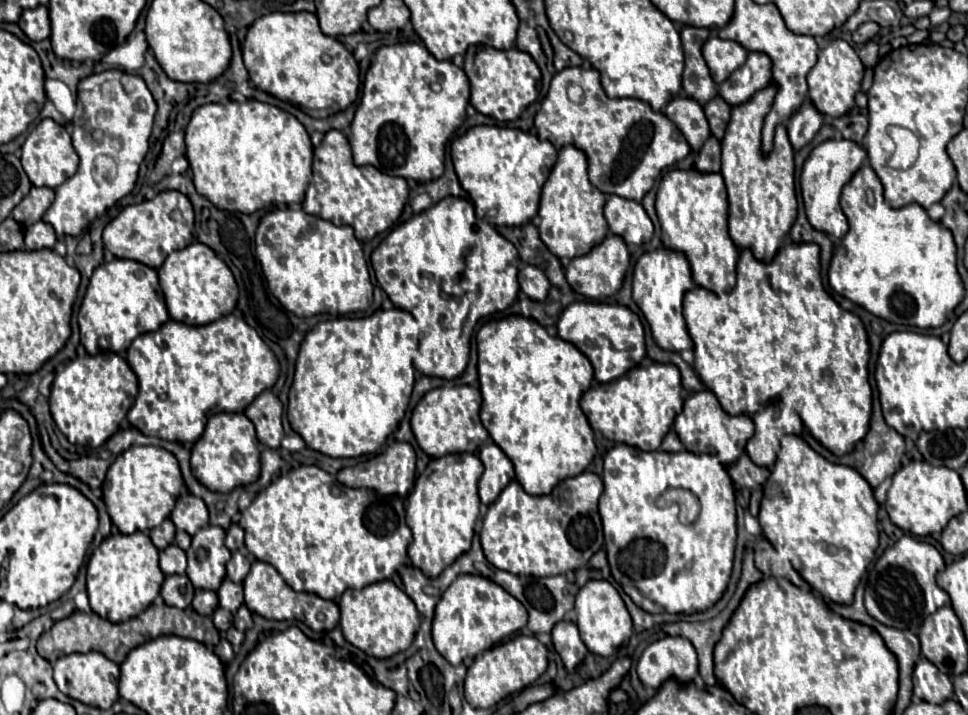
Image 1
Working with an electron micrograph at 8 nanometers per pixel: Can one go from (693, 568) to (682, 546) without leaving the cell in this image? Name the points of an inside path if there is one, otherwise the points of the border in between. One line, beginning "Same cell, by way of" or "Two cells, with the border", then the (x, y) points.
Same cell, by way of (687, 559)

